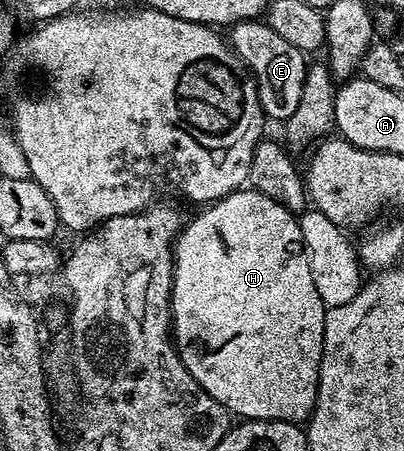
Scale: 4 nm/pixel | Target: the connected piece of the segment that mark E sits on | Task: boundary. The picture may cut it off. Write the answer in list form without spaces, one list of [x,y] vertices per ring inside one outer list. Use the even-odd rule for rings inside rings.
[[[261,19],[242,20],[229,29],[228,43],[246,65],[258,87],[258,98],[263,113],[271,121],[284,122],[292,118],[296,106],[300,103],[300,93],[304,90],[304,74],[308,67],[307,53],[296,50],[276,30],[272,30]]]

